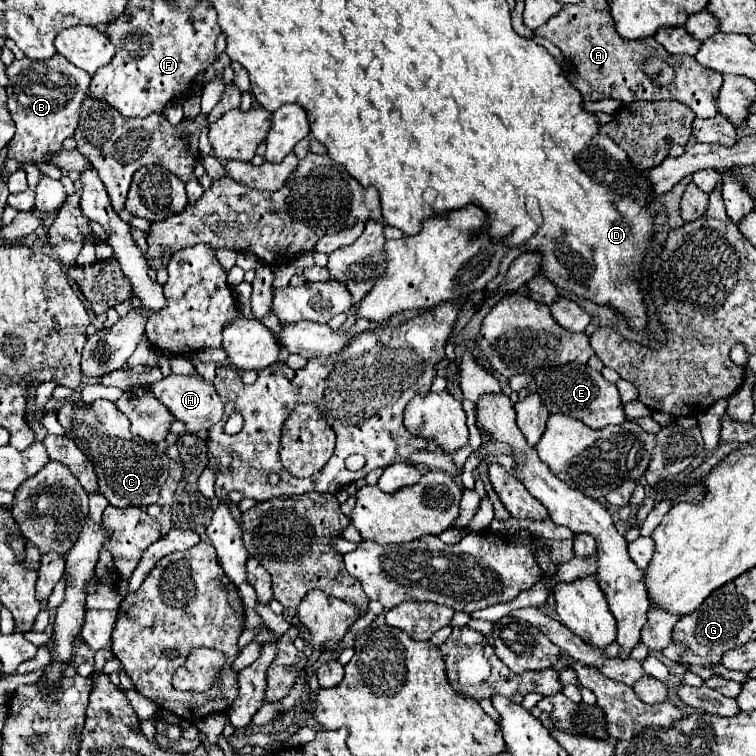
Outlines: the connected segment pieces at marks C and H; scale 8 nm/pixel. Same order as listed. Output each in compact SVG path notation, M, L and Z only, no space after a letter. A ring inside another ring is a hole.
M98 399L90 409L76 409L72 401L64 403L64 411L58 415L60 425L68 431L66 437L74 439L80 451L94 463L98 475L100 493L114 507L148 507L158 501L160 487L168 479L168 455L162 445L148 443L130 433L126 415L122 415L112 401Z
M172 373L172 375L164 377L162 381L154 383L150 389L152 389L154 397L170 409L170 413L176 417L176 421L182 421L186 425L186 433L198 433L202 429L210 429L212 425L216 425L222 419L224 403L220 399L220 395L216 393L216 389L210 383L206 383L204 377L200 377L200 375L184 377L184 375Z

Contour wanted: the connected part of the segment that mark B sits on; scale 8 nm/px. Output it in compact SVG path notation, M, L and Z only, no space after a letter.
M52 55L50 59L30 59L12 61L6 67L8 75L8 111L16 123L16 135L8 143L8 157L18 163L44 163L48 155L62 149L62 141L72 137L78 121L80 107L88 95L90 75L80 71L62 55Z

